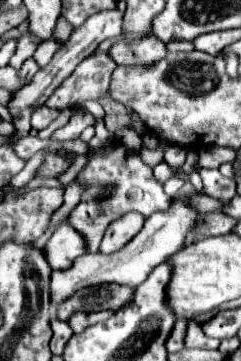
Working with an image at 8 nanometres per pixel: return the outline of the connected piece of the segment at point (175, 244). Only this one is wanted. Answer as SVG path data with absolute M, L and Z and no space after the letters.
M178 197L172 201L170 209L166 213L154 213L146 219L144 227L140 233L124 245L124 249L112 253L112 255L102 255L102 253L86 253L74 261L74 265L66 271L52 271L52 283L50 283L50 293L52 301L62 301L64 297L70 297L74 291L82 287L92 287L100 283L118 283L118 285L128 285L130 289L136 289L140 283L146 281L148 273L164 263L170 255L182 249L184 239L188 231L192 229L196 221L196 211L188 207L186 199Z

